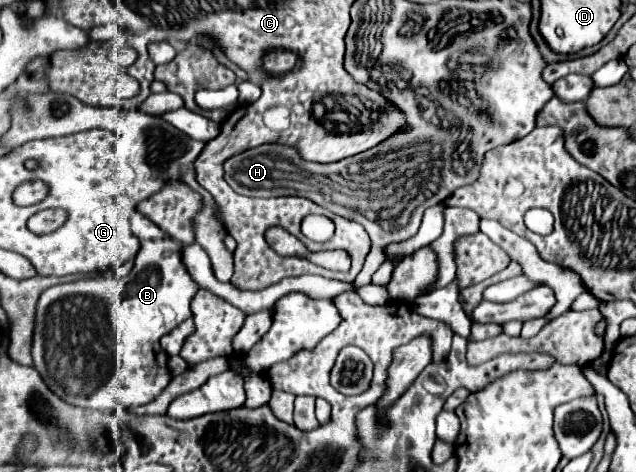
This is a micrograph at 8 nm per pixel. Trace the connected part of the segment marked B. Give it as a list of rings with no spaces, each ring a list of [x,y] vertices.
[[[143,241],[139,253],[135,255],[135,265],[129,277],[119,279],[117,275],[109,273],[61,283],[43,291],[35,311],[35,331],[31,345],[33,365],[47,387],[55,391],[59,399],[75,407],[117,411],[145,405],[153,401],[173,379],[167,367],[169,357],[163,351],[159,339],[173,331],[175,325],[183,323],[183,319],[193,315],[189,305],[197,289],[199,285],[195,279],[191,279],[191,275],[187,275],[187,269],[181,263],[179,241]]]

